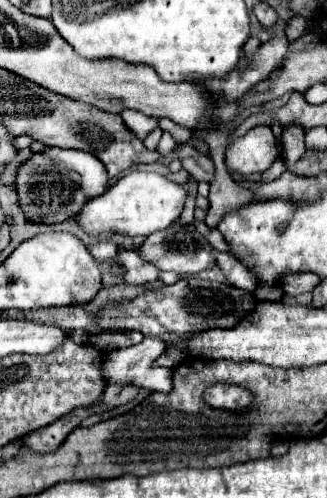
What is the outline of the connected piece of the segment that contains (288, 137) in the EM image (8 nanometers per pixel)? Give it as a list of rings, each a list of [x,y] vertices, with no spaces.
[[[290,125],[288,129],[284,129],[282,145],[284,145],[284,163],[290,167],[306,153],[304,127],[302,125]]]

